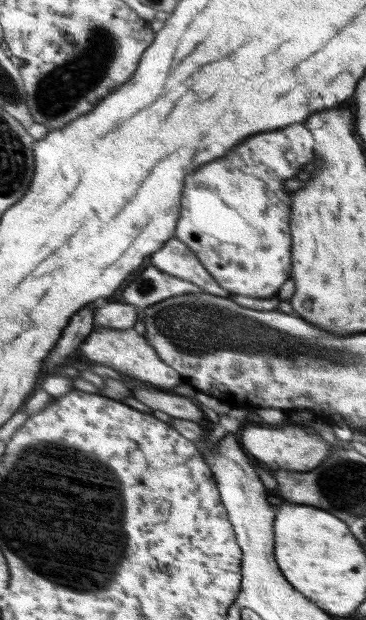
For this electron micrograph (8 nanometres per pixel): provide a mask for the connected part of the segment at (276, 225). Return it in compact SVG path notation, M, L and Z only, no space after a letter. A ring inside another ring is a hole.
M293 123L289 127L277 129L277 131L267 131L267 133L257 133L249 137L247 141L241 143L241 155L239 147L229 151L225 159L217 159L209 163L209 167L201 167L199 171L193 173L193 187L191 187L191 175L185 177L185 187L183 187L183 199L181 199L181 214L177 220L174 237L185 243L189 249L197 255L197 259L203 263L203 267L215 277L215 281L222 289L239 293L239 295L271 295L281 289L281 285L289 279L291 275L291 190L285 191L283 183L287 179L293 179L303 165L307 165L313 159L313 137L309 135L307 127L303 123ZM195 187L211 189L227 203L227 207L233 211L223 213L227 215L225 219L225 231L223 223L215 219L217 213L207 209L207 203L187 203L185 197L193 197Z

